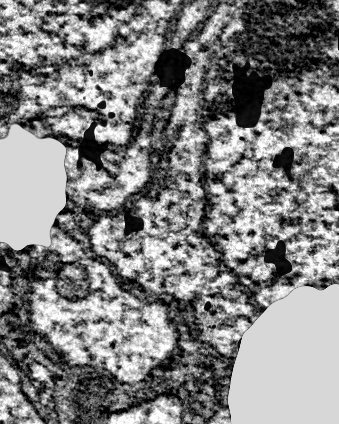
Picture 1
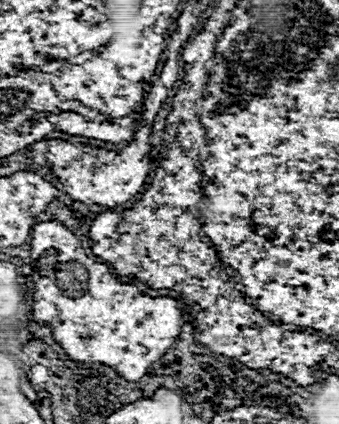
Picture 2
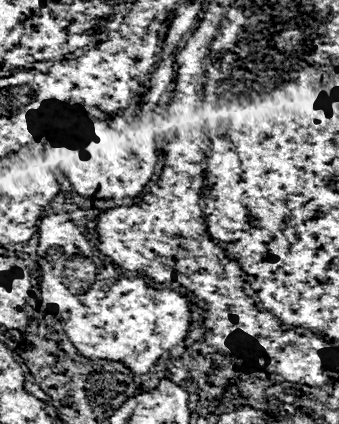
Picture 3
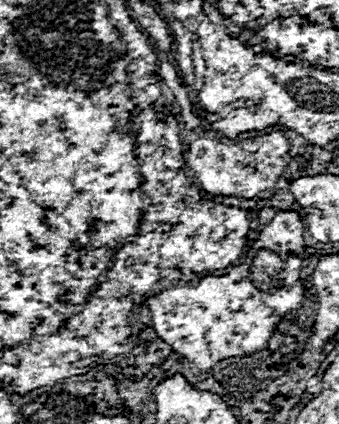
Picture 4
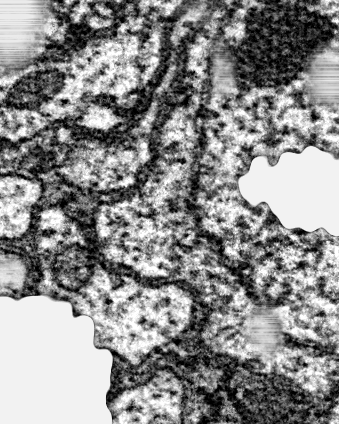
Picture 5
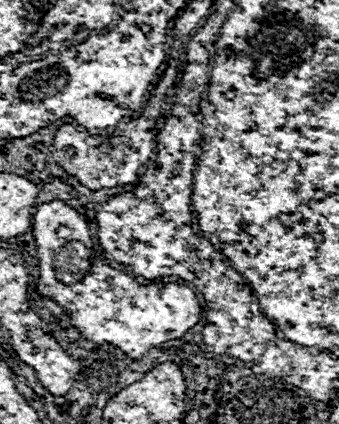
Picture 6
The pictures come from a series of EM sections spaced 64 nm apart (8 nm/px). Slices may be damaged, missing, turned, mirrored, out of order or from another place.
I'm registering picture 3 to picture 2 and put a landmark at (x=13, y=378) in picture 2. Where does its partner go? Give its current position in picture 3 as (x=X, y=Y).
(x=19, y=376)

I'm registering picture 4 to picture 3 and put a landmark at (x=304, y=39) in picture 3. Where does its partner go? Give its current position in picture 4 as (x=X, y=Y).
(x=28, y=37)

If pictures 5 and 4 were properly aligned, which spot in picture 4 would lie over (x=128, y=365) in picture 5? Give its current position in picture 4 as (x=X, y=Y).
(x=210, y=365)

